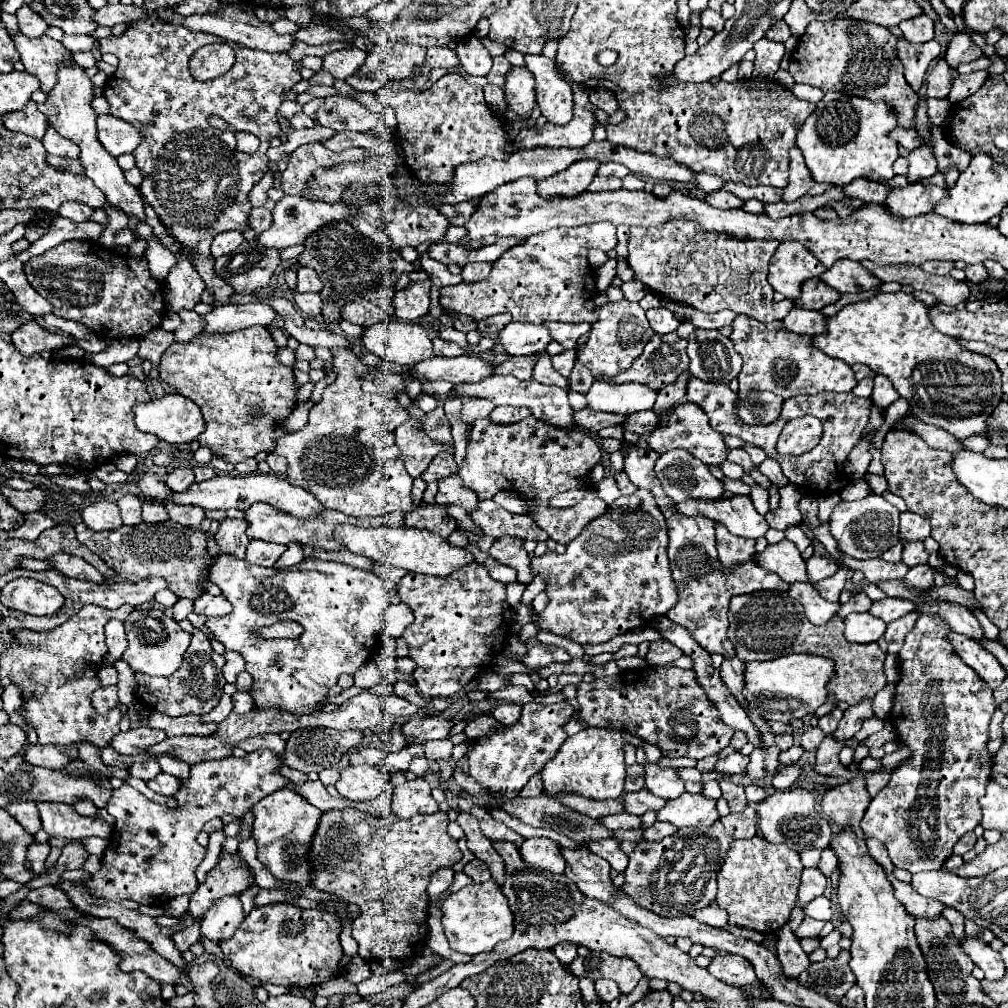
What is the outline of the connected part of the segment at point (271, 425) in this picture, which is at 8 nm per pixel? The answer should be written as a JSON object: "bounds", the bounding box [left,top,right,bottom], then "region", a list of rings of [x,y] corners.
{"bounds":[159,326,299,464],"region":[[[253,326],[245,330],[237,330],[233,334],[197,334],[189,342],[173,342],[161,356],[159,376],[165,384],[175,388],[185,398],[199,404],[207,428],[197,438],[199,446],[209,448],[215,456],[237,464],[247,458],[253,458],[259,452],[273,452],[275,444],[281,436],[289,434],[281,422],[293,412],[297,404],[299,384],[291,368],[285,368],[277,360],[277,344],[271,338],[271,332],[265,326]]]}

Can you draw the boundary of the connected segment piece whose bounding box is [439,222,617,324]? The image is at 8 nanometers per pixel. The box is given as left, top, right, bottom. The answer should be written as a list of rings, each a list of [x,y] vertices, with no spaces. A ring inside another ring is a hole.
[[[597,222],[577,228],[553,228],[549,232],[541,232],[537,236],[527,238],[523,244],[509,248],[497,262],[493,262],[491,274],[483,282],[461,282],[457,286],[443,286],[439,290],[439,302],[445,310],[465,314],[473,320],[483,320],[487,316],[495,316],[501,312],[509,312],[513,320],[517,322],[531,322],[531,324],[543,324],[549,320],[555,322],[597,322],[597,314],[585,306],[585,302],[595,294],[595,278],[593,270],[587,262],[587,252],[591,248],[599,248],[603,252],[609,252],[617,246],[615,226],[609,222]]]

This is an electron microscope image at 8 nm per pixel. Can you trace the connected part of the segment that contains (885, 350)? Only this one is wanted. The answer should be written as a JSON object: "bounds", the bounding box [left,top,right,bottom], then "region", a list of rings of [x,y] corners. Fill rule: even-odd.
{"bounds":[813,292,1003,438],"region":[[[907,292],[879,294],[863,302],[843,306],[835,316],[829,318],[829,332],[813,338],[815,348],[831,358],[845,360],[849,366],[855,362],[869,366],[875,374],[883,374],[891,380],[901,398],[911,404],[911,414],[925,424],[939,426],[957,438],[983,436],[987,432],[987,418],[993,414],[1003,398],[1001,372],[987,356],[975,354],[965,346],[957,344],[955,338],[935,330],[929,320],[929,308]]]}

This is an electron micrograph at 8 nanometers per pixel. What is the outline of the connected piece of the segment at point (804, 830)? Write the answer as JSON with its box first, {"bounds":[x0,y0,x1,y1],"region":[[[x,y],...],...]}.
{"bounds":[753,788,831,852],"region":[[[793,788],[793,790],[785,790],[785,792],[775,792],[771,796],[767,796],[763,802],[753,804],[757,814],[759,814],[759,828],[763,830],[763,836],[773,842],[773,844],[785,844],[795,852],[803,852],[803,850],[825,850],[829,846],[831,840],[831,826],[825,820],[825,816],[817,810],[815,798],[811,796],[811,792],[801,790],[801,788]]]}

